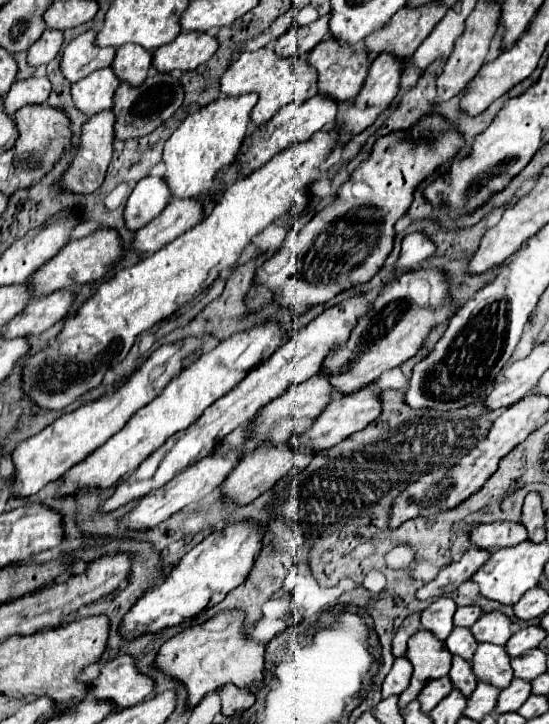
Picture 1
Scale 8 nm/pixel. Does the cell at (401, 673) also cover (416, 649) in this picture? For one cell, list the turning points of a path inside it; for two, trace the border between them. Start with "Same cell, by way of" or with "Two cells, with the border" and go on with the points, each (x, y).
Two cells, with the border (398, 697), (403, 690), (409, 687), (413, 673), (413, 665), (410, 665), (409, 660), (404, 657)

